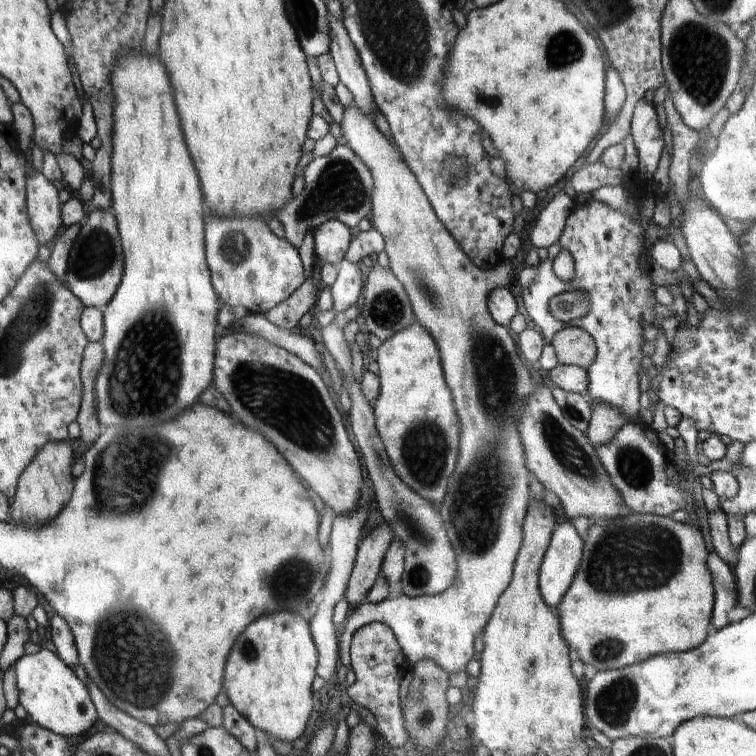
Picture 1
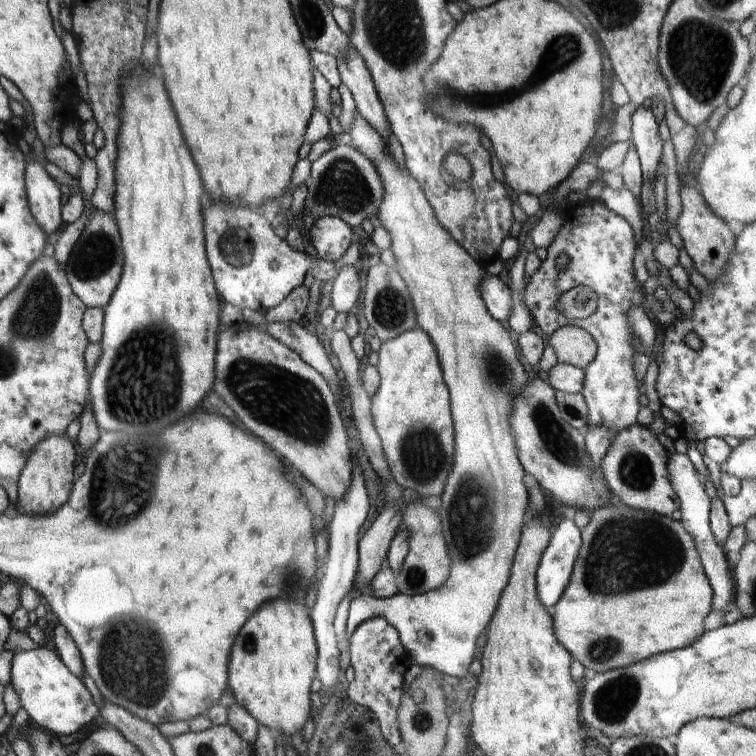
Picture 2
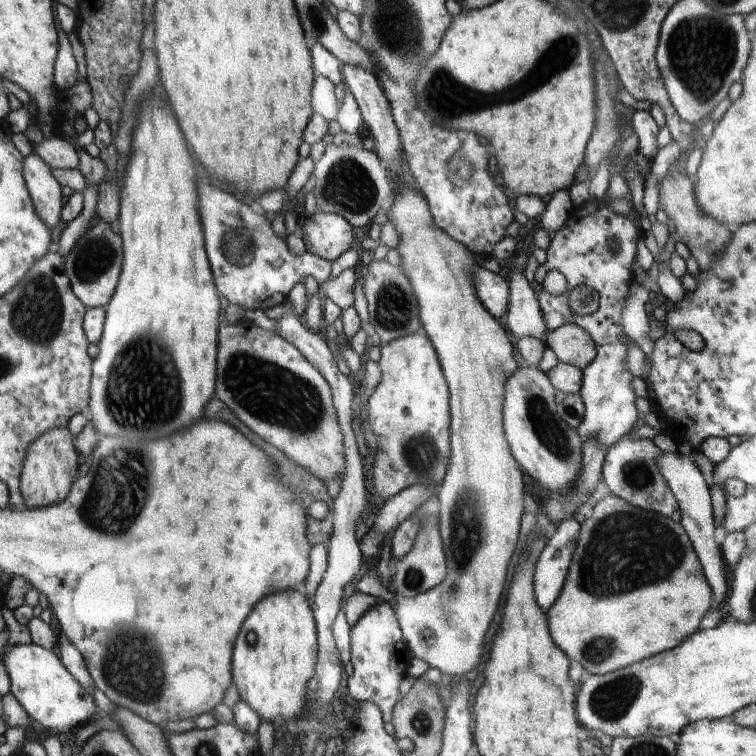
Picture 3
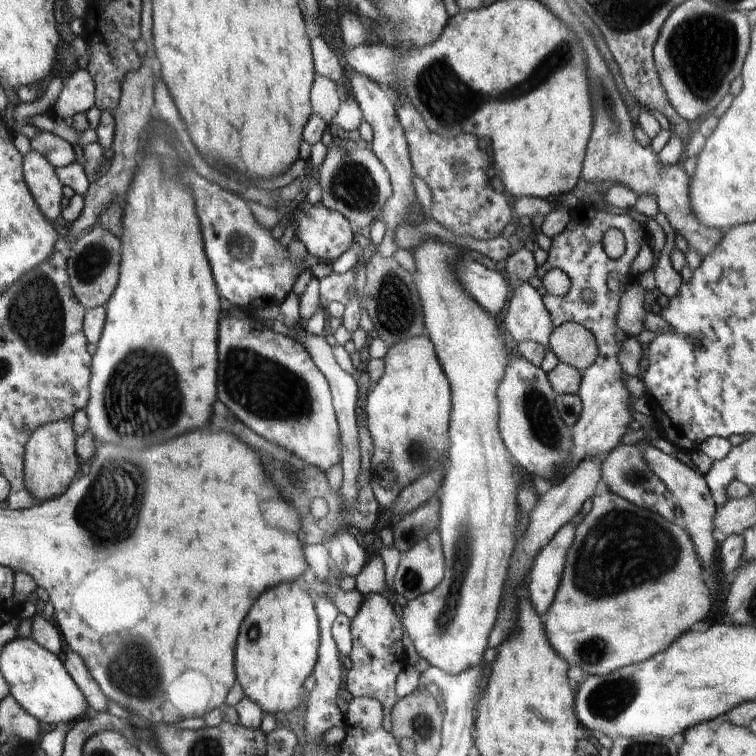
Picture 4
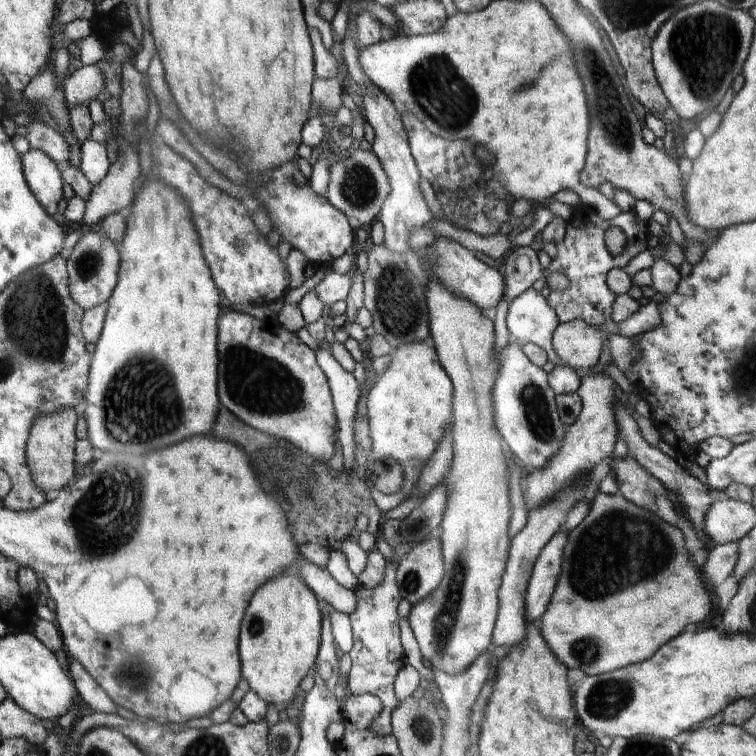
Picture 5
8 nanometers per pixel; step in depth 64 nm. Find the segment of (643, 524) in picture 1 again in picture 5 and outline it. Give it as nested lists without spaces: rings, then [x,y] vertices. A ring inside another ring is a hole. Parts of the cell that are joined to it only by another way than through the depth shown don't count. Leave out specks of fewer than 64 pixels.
[[[598,491],[588,516],[571,531],[572,544],[568,544],[568,564],[564,564],[560,588],[556,588],[556,596],[552,594],[551,604],[540,619],[548,648],[566,668],[600,675],[644,663],[688,624],[702,622],[710,614],[710,594],[700,582],[698,566],[688,554],[681,529],[626,500],[620,492],[609,495]]]

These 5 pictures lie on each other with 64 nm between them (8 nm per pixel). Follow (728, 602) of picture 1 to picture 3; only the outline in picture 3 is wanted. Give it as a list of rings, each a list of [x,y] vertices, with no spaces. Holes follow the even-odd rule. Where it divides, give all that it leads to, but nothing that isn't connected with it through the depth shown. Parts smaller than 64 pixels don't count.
[[[678,452],[660,456],[656,460],[656,466],[658,466],[662,476],[668,476],[668,484],[680,502],[680,512],[682,513],[680,524],[689,537],[694,552],[698,554],[700,564],[702,564],[704,574],[706,574],[706,580],[708,580],[708,584],[712,588],[712,594],[714,594],[712,608],[722,608],[722,600],[729,593],[731,574],[723,560],[721,546],[713,536],[716,530],[716,520],[714,520],[714,510],[706,480],[704,480],[704,476],[697,468],[692,457],[681,455]]]

